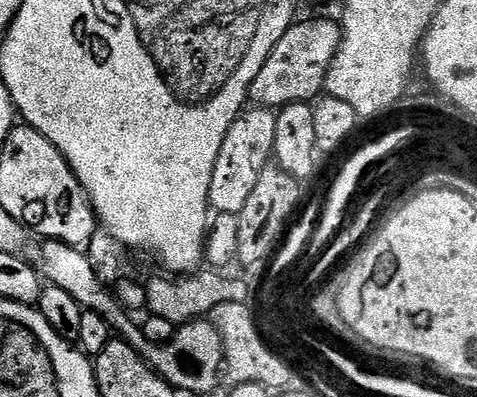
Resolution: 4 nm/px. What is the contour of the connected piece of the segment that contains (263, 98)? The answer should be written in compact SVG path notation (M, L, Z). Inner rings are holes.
M335 19L302 20L293 22L278 38L278 46L266 58L266 66L258 70L258 78L254 78L248 91L253 105L279 110L287 104L315 101L324 92L324 79L340 45L340 25Z

